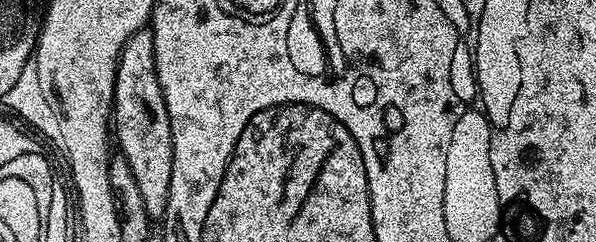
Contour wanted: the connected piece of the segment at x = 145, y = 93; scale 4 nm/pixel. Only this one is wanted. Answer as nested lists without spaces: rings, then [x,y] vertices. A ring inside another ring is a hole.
[[[151,29],[134,32],[126,42],[116,65],[116,83],[112,97],[114,115],[114,142],[118,152],[130,164],[138,192],[149,219],[163,219],[166,204],[170,200],[170,176],[172,175],[172,133],[170,116],[166,112],[166,100],[162,96],[162,84],[158,84],[158,68],[154,60],[154,36]]]

